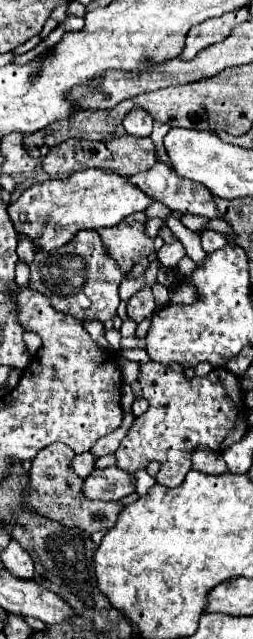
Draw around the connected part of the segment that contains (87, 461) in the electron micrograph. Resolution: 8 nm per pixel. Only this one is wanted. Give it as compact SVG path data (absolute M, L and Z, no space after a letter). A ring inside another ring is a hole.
M81 453L81 455L73 457L71 471L75 471L75 475L85 479L93 471L93 465L95 465L95 457L91 453Z

